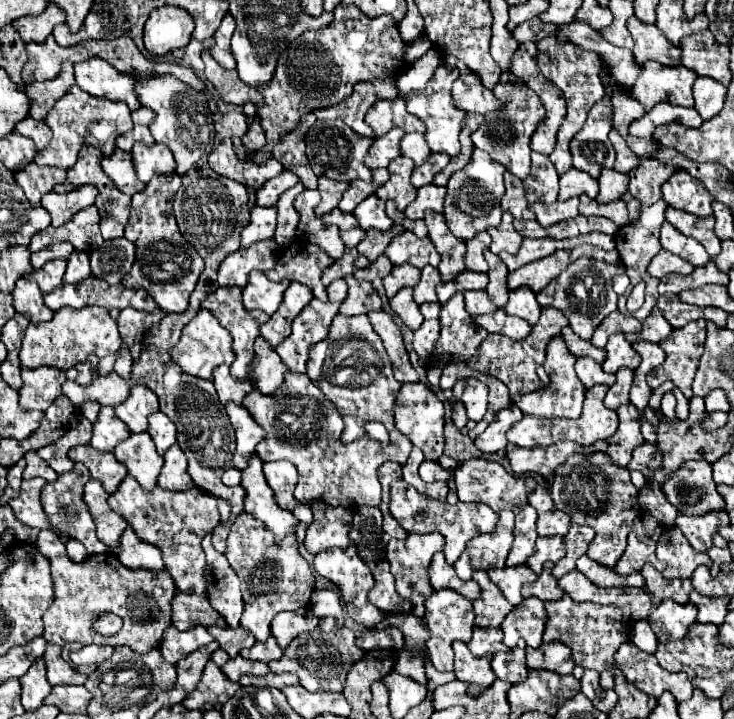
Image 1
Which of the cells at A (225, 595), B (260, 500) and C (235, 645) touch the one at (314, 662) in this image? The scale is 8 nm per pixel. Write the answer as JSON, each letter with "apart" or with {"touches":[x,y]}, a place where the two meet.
{"A":"apart","B":"apart","C":"apart"}

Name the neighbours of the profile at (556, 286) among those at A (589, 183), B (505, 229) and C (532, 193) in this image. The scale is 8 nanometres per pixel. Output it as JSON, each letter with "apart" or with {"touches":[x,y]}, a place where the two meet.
{"A":"apart","B":"apart","C":"apart"}

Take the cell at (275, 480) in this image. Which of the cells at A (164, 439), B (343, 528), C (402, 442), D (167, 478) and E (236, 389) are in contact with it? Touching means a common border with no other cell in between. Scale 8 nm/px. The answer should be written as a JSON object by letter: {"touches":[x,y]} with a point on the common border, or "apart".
{"A":"apart","B":{"touches":[312,515]},"C":{"touches":[295,482]},"D":"apart","E":"apart"}

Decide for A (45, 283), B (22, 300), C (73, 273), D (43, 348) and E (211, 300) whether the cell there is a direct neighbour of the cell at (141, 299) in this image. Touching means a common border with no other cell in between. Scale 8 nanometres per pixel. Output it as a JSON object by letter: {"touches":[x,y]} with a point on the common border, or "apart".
{"A":{"touches":[54,289]},"B":{"touches":[45,304]},"C":{"touches":[77,281]},"D":{"touches":[82,307]},"E":"apart"}

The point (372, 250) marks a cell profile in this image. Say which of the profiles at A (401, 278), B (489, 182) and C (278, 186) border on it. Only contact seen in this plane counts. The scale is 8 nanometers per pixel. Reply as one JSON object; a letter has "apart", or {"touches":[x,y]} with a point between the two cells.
{"A":"apart","B":"apart","C":"apart"}

